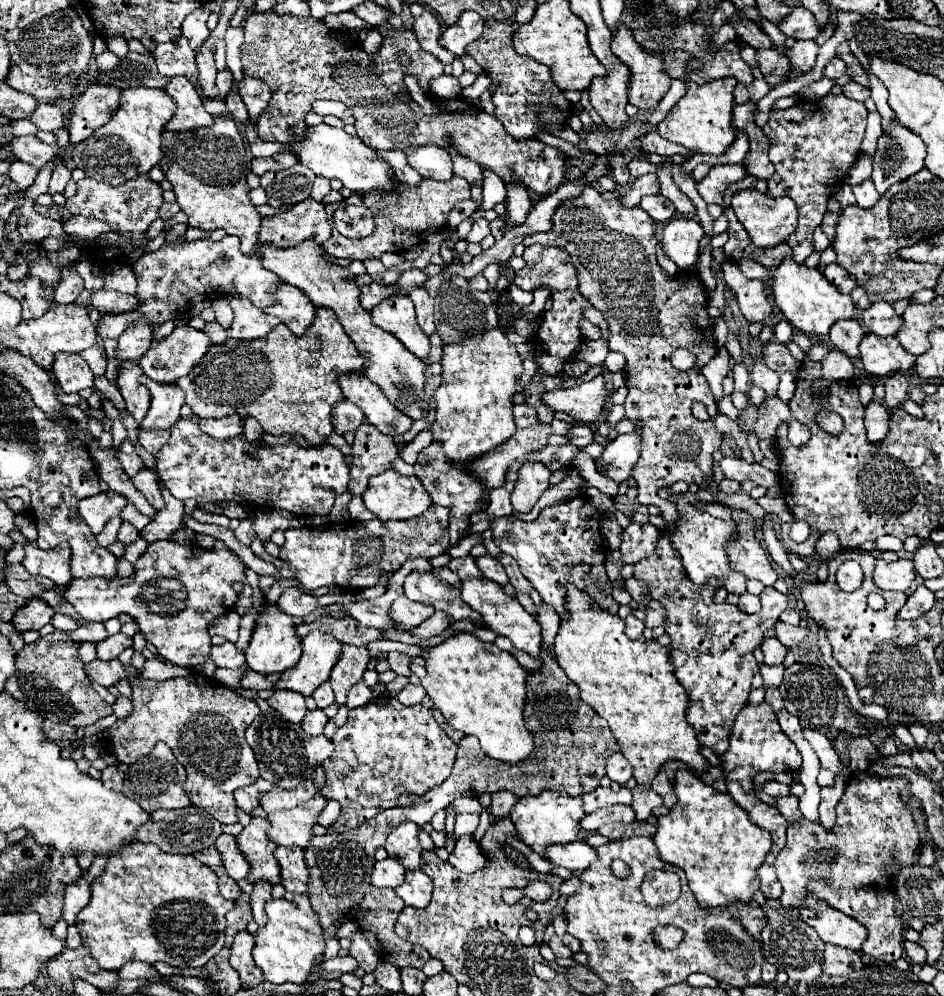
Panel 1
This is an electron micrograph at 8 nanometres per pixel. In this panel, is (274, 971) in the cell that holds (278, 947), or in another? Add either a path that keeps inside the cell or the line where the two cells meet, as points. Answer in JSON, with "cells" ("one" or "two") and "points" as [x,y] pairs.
{"cells":"one","points":[[275,959]]}

